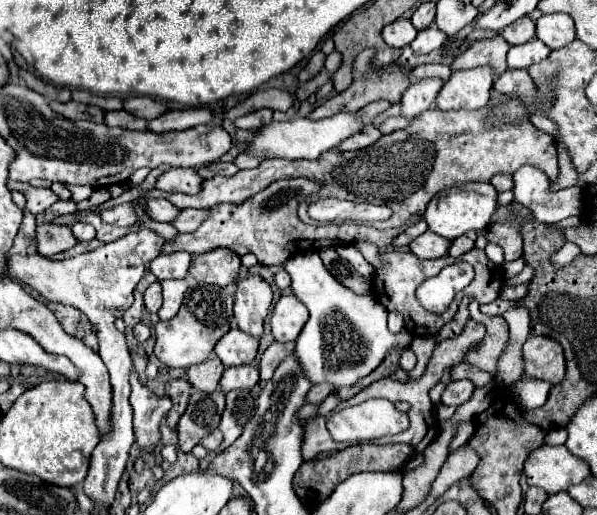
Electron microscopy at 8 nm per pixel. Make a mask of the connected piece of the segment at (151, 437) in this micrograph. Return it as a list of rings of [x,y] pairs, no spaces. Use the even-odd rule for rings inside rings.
[[[134,367],[131,370],[131,394],[129,401],[133,407],[133,431],[135,431],[135,443],[145,455],[153,455],[155,449],[161,445],[161,431],[159,423],[170,411],[171,399],[163,397],[159,399],[153,391],[149,391],[145,385],[137,379]]]

